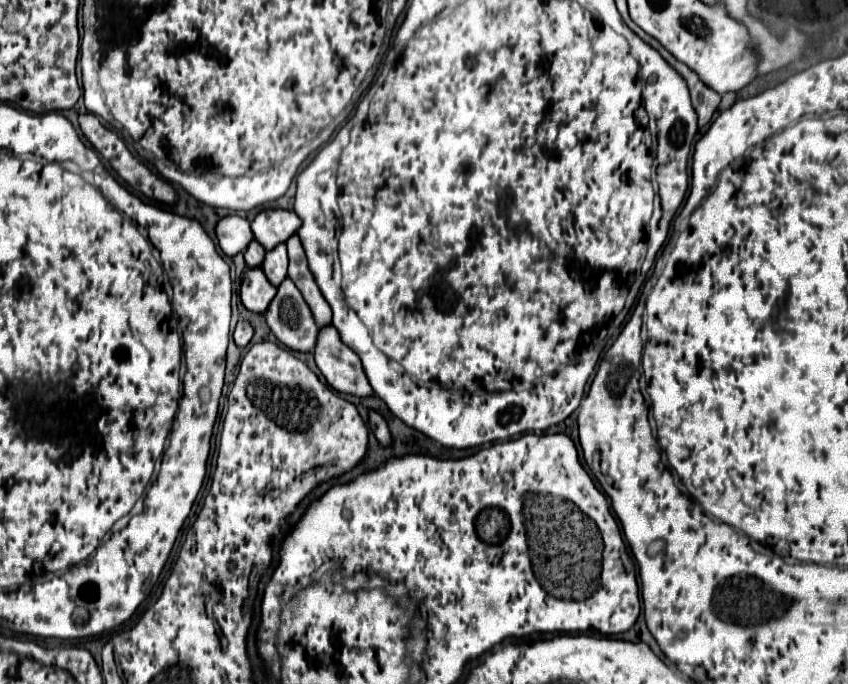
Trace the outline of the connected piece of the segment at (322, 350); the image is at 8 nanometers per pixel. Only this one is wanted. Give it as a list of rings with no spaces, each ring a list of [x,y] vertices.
[[[333,326],[319,330],[315,346],[315,364],[333,390],[357,398],[373,396],[359,356],[353,354],[353,350],[341,342]]]

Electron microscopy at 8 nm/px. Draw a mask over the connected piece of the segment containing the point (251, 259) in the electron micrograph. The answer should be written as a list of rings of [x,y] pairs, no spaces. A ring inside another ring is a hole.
[[[253,240],[253,244],[249,244],[249,248],[245,250],[245,262],[249,268],[257,268],[263,264],[263,258],[265,258],[265,250],[261,248],[261,244],[257,244]]]

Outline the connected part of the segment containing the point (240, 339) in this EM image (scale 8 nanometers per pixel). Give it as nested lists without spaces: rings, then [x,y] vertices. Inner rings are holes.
[[[239,320],[237,326],[235,326],[235,332],[233,332],[235,344],[237,344],[239,348],[243,348],[243,346],[247,346],[247,344],[251,342],[251,338],[253,338],[253,328],[251,328],[251,324],[245,322],[245,320]]]

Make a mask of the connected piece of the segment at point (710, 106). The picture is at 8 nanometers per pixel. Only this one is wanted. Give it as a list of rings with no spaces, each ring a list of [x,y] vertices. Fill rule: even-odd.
[[[689,70],[689,74],[687,74],[687,86],[689,86],[689,94],[691,94],[691,104],[699,116],[699,128],[703,128],[713,118],[713,112],[717,110],[721,96],[717,96],[711,88],[703,86],[699,76],[693,74],[693,70]]]

